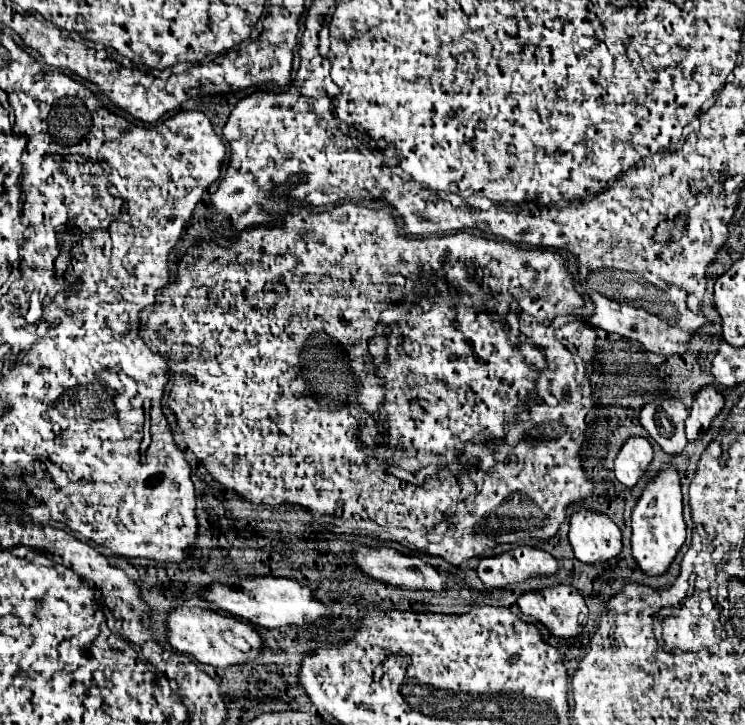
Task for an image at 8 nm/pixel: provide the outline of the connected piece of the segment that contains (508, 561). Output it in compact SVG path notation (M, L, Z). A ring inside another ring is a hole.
M517 545L505 555L481 557L477 575L489 589L509 589L531 575L553 575L557 561L543 549Z

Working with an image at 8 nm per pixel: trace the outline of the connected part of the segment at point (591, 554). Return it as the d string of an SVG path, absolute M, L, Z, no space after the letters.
M579 507L569 521L569 543L583 563L607 561L621 551L621 531L605 513Z

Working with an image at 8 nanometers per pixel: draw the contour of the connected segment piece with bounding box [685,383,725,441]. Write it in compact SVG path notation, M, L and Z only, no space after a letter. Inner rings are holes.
M713 383L703 385L693 395L693 405L689 409L689 417L685 421L685 433L687 441L695 441L705 429L709 429L711 421L723 407L723 395L717 391Z

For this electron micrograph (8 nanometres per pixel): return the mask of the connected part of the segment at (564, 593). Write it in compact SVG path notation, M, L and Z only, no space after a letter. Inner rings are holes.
M551 585L541 591L527 591L517 597L517 605L525 615L531 615L559 637L577 635L587 617L585 599L571 585Z

